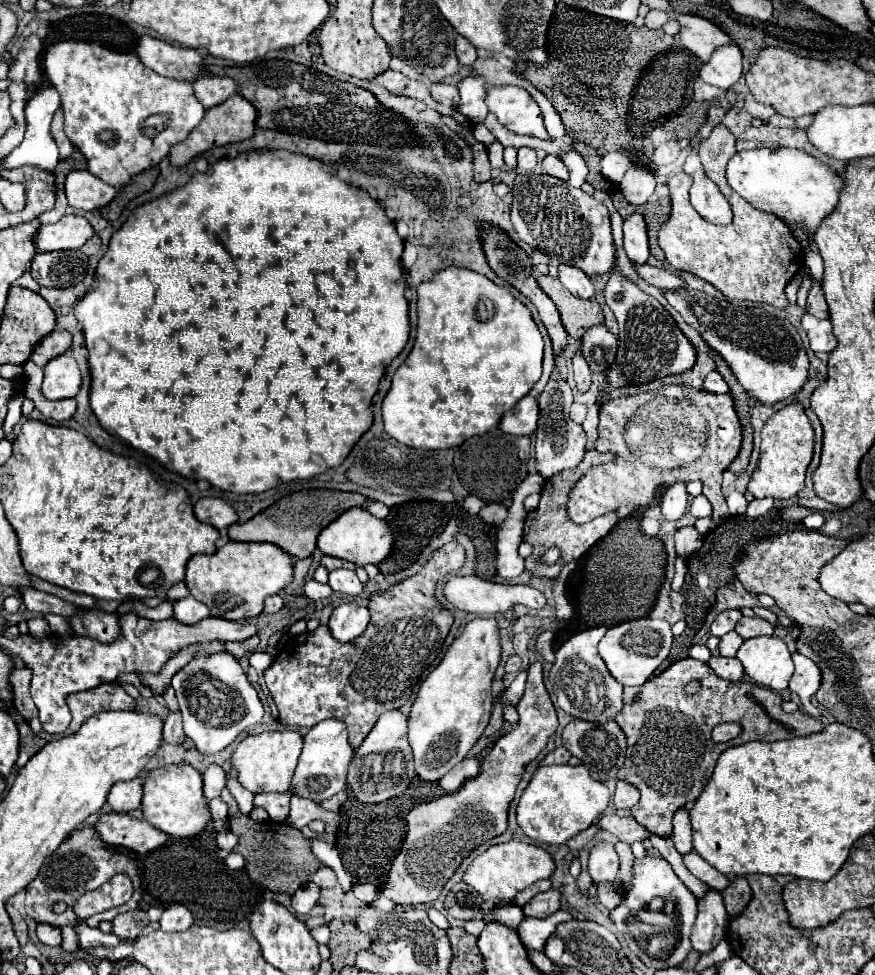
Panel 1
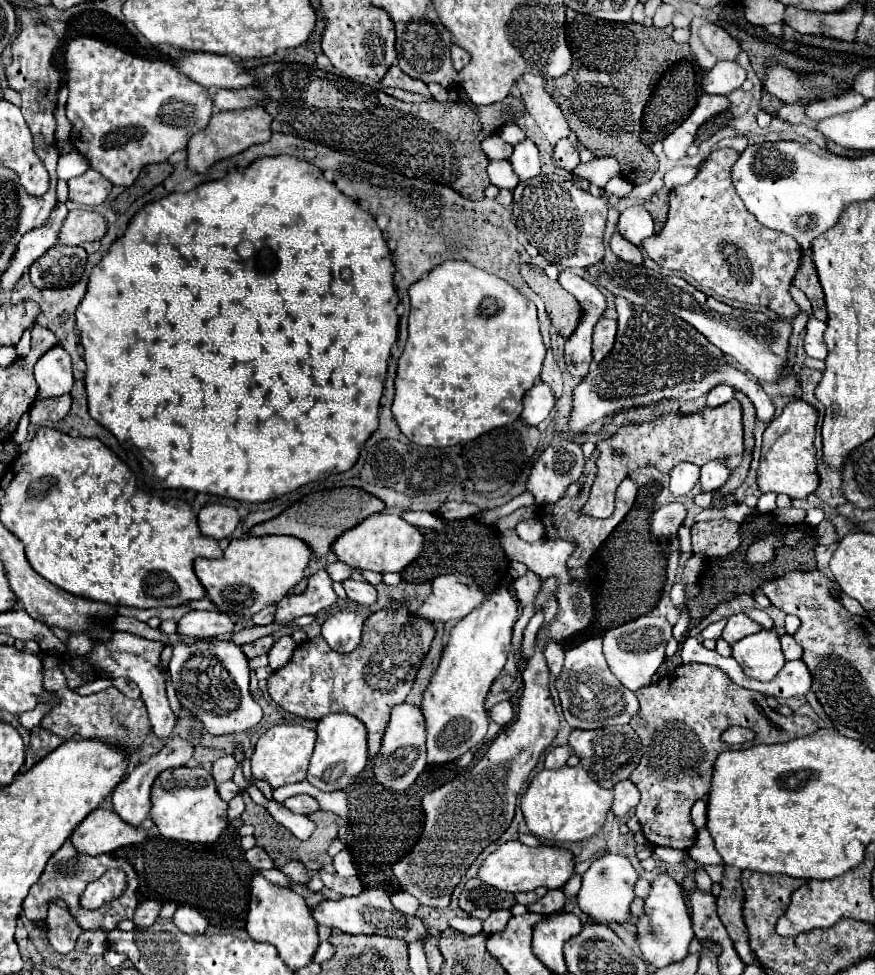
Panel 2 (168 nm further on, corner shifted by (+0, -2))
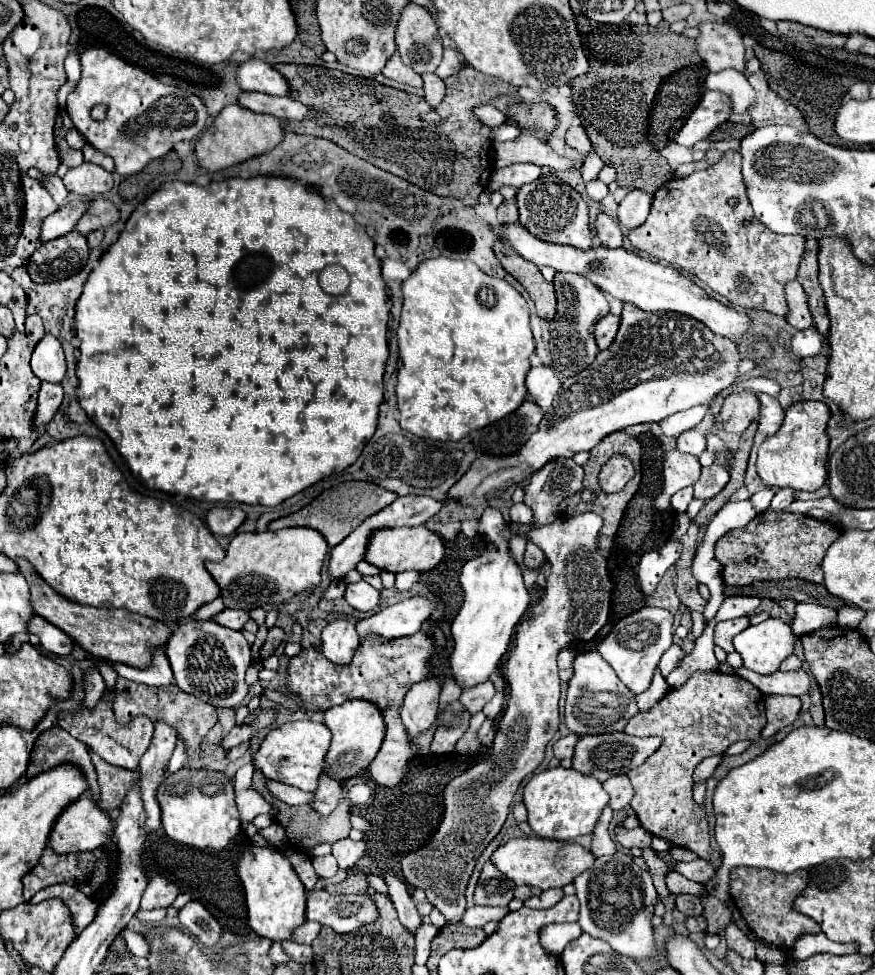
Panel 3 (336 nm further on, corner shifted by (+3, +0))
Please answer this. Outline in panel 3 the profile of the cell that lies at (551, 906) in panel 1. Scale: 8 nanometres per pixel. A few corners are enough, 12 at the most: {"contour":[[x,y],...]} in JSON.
{"contour":[[559,888],[545,890],[525,900],[537,910],[555,906],[565,894]]}

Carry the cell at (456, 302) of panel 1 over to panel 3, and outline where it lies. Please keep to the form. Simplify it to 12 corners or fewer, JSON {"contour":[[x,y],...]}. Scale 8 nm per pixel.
{"contour":[[473,262],[401,284],[403,430],[461,440],[515,412],[525,298]]}

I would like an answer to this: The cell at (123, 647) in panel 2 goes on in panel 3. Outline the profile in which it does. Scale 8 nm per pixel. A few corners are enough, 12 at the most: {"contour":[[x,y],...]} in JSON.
{"contour":[[155,722],[139,764],[147,830],[161,828],[155,794],[165,780],[177,732]]}

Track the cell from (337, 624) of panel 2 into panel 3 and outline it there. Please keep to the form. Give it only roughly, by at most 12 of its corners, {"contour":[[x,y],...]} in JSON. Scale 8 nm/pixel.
{"contour":[[337,620],[323,628],[323,656],[349,664],[359,646],[355,624]]}

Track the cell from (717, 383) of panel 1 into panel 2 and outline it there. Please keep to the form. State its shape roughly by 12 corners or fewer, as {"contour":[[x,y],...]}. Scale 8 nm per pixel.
{"contour":[[718,384],[708,392],[706,406],[720,406],[734,398],[734,390]]}

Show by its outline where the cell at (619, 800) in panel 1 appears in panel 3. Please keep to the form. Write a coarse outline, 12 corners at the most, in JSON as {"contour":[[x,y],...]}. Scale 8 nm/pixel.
{"contour":[[625,774],[605,780],[613,810],[623,810],[633,798]]}

